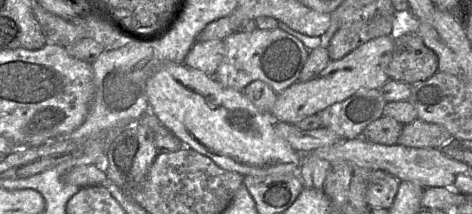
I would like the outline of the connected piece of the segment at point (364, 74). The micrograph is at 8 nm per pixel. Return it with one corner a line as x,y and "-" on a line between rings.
382,36
359,46
339,60
330,60
315,78
295,82
277,95
271,114
275,121
295,124
301,119
320,113
325,108
344,101
360,89
380,89
389,80
387,68
394,49
394,37

